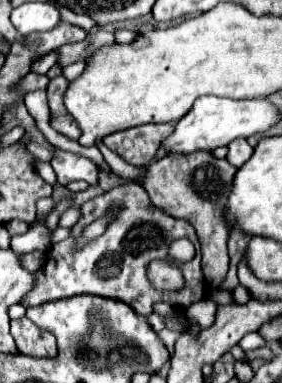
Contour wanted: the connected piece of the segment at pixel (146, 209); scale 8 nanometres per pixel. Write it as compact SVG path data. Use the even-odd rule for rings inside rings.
M137 183L121 185L117 189L107 191L105 195L99 195L85 205L81 205L81 217L79 221L71 227L71 235L55 243L49 249L49 257L41 269L33 273L33 289L21 297L23 307L35 307L47 301L55 301L61 297L71 297L77 293L95 293L95 295L105 295L105 297L115 297L131 305L139 315L151 315L151 307L157 301L165 301L173 307L189 307L195 301L205 297L205 281L201 273L201 250L197 241L195 229L191 223L183 219L175 219L165 215L161 209L155 209L149 203L149 197L145 189ZM113 205L121 205L121 211L117 213L117 219L107 225L105 233L93 239L85 249L77 251L75 255L71 253L73 237L77 237L87 223L93 223L95 219L103 217ZM177 237L189 237L195 245L196 254L193 261L189 263L179 263L179 271L183 273L185 287L181 291L159 291L151 285L147 277L147 265L153 259L167 259L167 247L173 239Z

